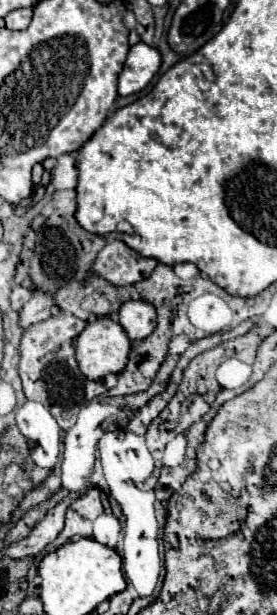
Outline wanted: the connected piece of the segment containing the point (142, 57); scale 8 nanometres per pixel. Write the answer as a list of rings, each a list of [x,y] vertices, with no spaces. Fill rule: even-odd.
[[[139,42],[129,48],[127,62],[119,74],[119,96],[131,96],[147,88],[161,68],[161,54],[157,48]]]

